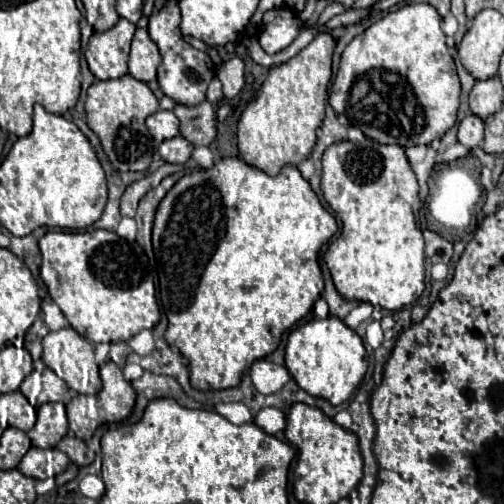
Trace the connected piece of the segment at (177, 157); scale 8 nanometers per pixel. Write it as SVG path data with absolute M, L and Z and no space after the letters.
M175 136L171 140L165 140L159 146L159 154L169 164L185 164L191 158L193 144L189 144L183 136Z

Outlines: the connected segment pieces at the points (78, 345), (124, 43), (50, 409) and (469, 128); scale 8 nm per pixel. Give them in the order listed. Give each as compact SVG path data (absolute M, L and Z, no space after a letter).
M63 328L57 332L49 332L43 338L43 364L51 368L57 376L65 380L65 384L77 394L97 394L101 388L99 365L95 362L94 346L83 336L79 336L73 328Z
M121 18L111 30L93 34L85 50L89 70L99 80L121 78L127 74L127 58L135 24Z
M61 402L55 404L43 404L37 408L37 420L33 430L29 432L31 444L43 450L55 448L59 440L67 434L67 416L65 406Z
M467 116L459 124L459 142L467 150L475 150L483 142L483 120L477 116Z

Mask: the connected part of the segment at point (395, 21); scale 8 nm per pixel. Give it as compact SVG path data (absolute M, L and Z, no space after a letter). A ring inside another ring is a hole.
M411 4L389 12L373 22L363 34L355 36L341 54L339 72L329 92L329 104L349 126L359 128L367 138L379 144L397 144L401 148L427 146L441 138L457 120L461 84L455 62L445 44L441 16L431 4Z

